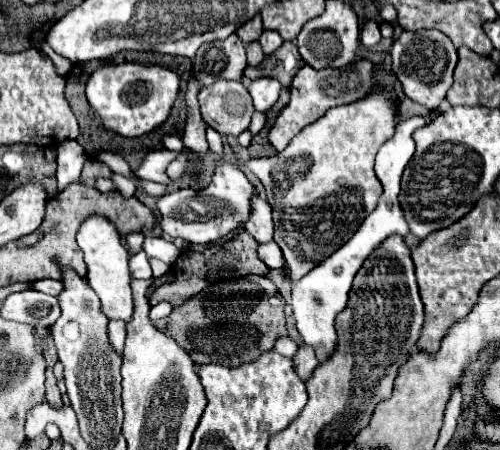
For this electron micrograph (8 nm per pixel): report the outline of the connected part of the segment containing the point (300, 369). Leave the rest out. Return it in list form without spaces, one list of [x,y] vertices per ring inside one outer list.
[[[302,345],[294,355],[294,371],[300,375],[300,379],[308,379],[312,371],[316,369],[318,359],[314,357],[314,349],[310,345]]]

